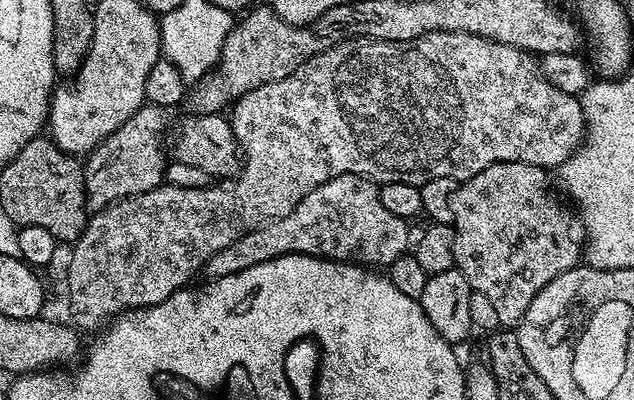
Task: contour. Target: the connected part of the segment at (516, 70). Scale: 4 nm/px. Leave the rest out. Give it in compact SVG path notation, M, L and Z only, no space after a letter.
M434 32L421 37L424 41L420 38L409 41L384 41L368 36L353 37L314 55L281 81L266 83L238 98L231 106L230 120L243 161L234 179L217 180L209 184L207 189L179 189L162 183L158 188L146 191L142 195L125 197L123 201L115 201L105 209L93 212L89 216L87 227L84 228L84 234L71 246L72 258L68 261L68 313L72 316L71 324L80 331L100 328L103 330L106 323L119 317L121 313L134 309L149 309L151 305L162 303L170 295L185 288L191 282L188 280L195 273L199 274L205 263L214 255L218 255L218 251L222 251L222 247L230 247L234 239L242 239L242 235L260 229L267 221L277 221L279 217L290 215L292 208L307 193L314 191L312 185L318 187L338 175L353 173L359 177L369 177L380 185L411 181L419 181L424 185L434 179L454 179L459 183L469 181L474 175L478 175L478 171L486 171L486 167L494 163L507 161L540 165L543 169L552 171L566 163L566 159L574 156L583 145L586 126L579 96L558 91L558 87L554 87L554 83L550 83L544 77L544 72L540 70L540 62L533 54L469 33Z

